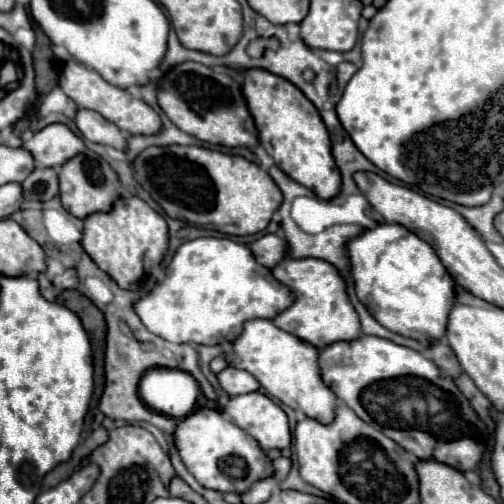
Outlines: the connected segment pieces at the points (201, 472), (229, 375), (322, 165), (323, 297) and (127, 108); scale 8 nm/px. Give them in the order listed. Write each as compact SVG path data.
M198 409L178 421L174 441L184 465L202 487L220 493L246 493L256 481L274 475L274 465L256 439L240 431L240 427L214 409Z
M226 367L224 371L218 373L218 379L228 395L244 395L260 389L260 383L248 371L236 367Z
M248 69L244 75L244 95L248 109L256 121L262 147L274 157L276 165L296 183L312 189L320 199L334 199L340 193L340 171L332 159L330 133L306 95L290 81L264 69Z
M286 257L280 265L272 269L272 273L278 281L288 285L296 293L294 305L272 319L280 329L300 337L306 343L312 343L318 349L324 349L336 341L352 341L360 337L362 329L358 313L350 303L346 281L340 277L340 271L336 267L324 263L322 259Z
M76 61L64 63L60 69L60 75L58 75L58 83L60 83L62 91L78 103L80 109L98 111L104 119L112 121L128 135L154 135L156 131L160 131L160 115L150 105L132 97L128 91L106 83L94 69L82 65L82 63L76 63Z

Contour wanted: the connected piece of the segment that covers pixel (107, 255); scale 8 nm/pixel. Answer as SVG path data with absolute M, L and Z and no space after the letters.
M122 197L114 203L110 213L94 213L94 215L86 217L86 221L84 221L82 247L86 249L86 253L94 259L94 263L102 271L106 271L122 289L130 289L130 291L136 291L138 281L142 281L154 265L162 263L162 259L168 251L168 241L170 241L170 235L168 235L168 225L166 225L164 217L158 215L148 203L144 203L138 197L130 197L130 199Z

